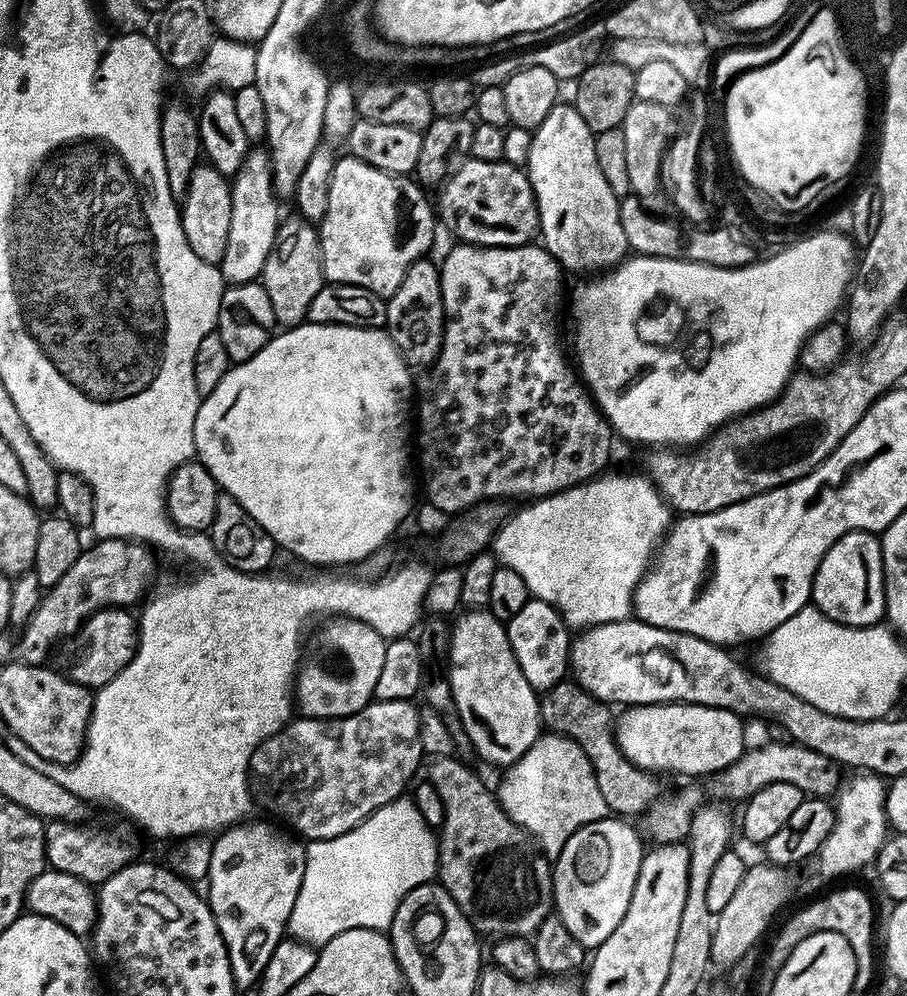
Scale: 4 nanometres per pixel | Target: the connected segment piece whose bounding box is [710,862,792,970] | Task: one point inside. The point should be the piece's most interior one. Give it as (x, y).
(765, 887)

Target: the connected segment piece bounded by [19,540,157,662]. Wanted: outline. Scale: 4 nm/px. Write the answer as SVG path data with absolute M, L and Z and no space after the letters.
M96 540L89 548L87 545L74 566L70 566L70 570L66 570L66 574L58 578L54 587L41 595L39 606L23 629L24 644L28 648L21 650L19 659L24 662L43 661L44 652L40 648L55 640L63 641L75 636L78 629L99 608L128 608L136 603L139 605L153 587L152 579L156 576L155 558L157 559L153 549L146 544L137 544L135 540Z

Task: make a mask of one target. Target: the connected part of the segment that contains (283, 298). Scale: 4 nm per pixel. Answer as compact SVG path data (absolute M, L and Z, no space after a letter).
M292 214L281 223L274 246L266 258L260 280L266 294L270 294L270 306L274 306L277 325L294 328L308 319L310 302L314 302L318 290L325 286L322 250L320 249L319 231L309 221Z

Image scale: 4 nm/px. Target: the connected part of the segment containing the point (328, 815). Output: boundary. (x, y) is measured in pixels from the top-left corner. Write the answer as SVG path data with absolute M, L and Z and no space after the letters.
M373 699L371 704L366 705L362 710L358 710L349 716L334 718L333 720L309 720L307 718L293 718L284 727L277 730L273 736L267 736L252 751L250 766L246 769L246 780L250 785L253 797L268 800L268 808L272 812L277 812L283 823L287 825L293 833L299 834L305 841L329 840L338 838L338 834L346 834L346 830L354 830L354 826L361 824L374 810L389 804L391 800L401 799L405 795L404 787L408 783L413 783L412 775L420 768L420 759L425 759L426 753L420 741L420 714L421 709L415 708L412 700L377 700Z

